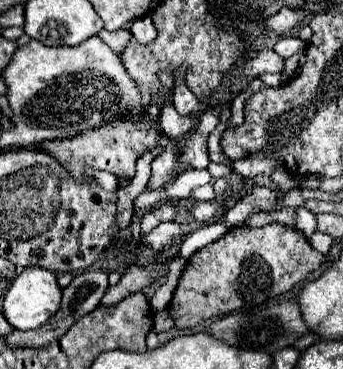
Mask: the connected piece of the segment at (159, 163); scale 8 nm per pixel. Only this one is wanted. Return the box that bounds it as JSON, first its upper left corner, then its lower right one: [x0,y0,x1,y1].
[149,140,182,188]

